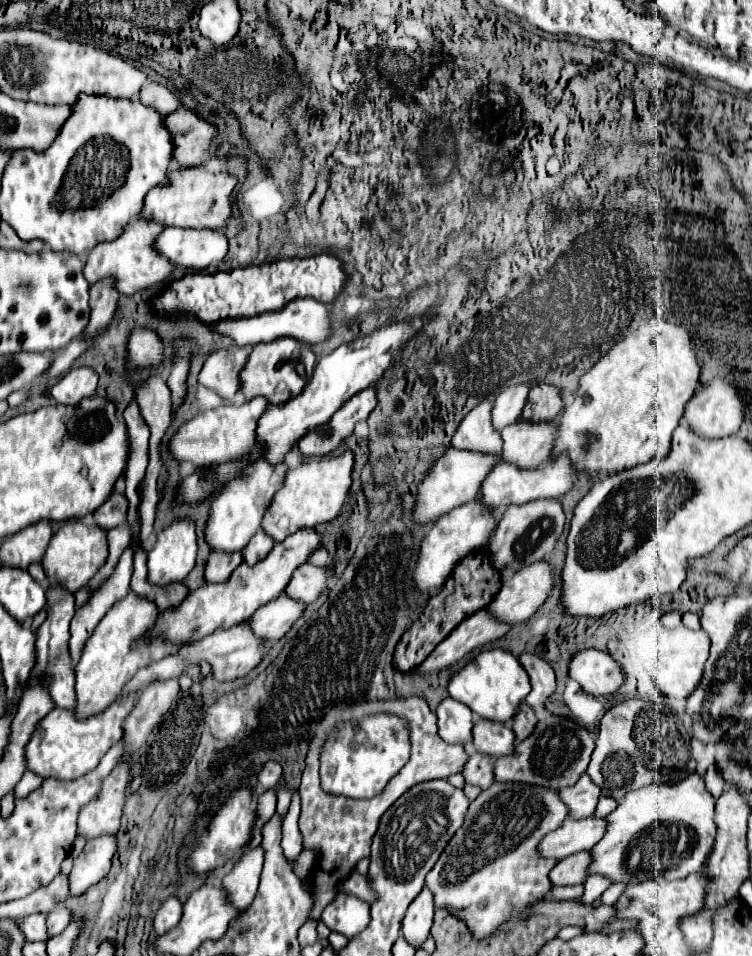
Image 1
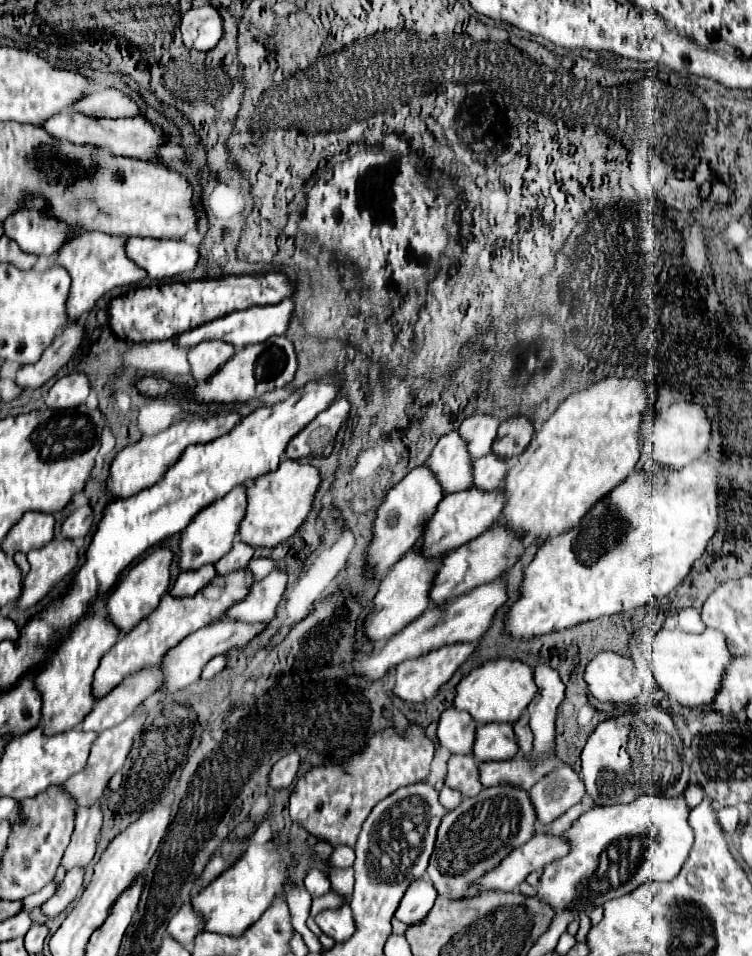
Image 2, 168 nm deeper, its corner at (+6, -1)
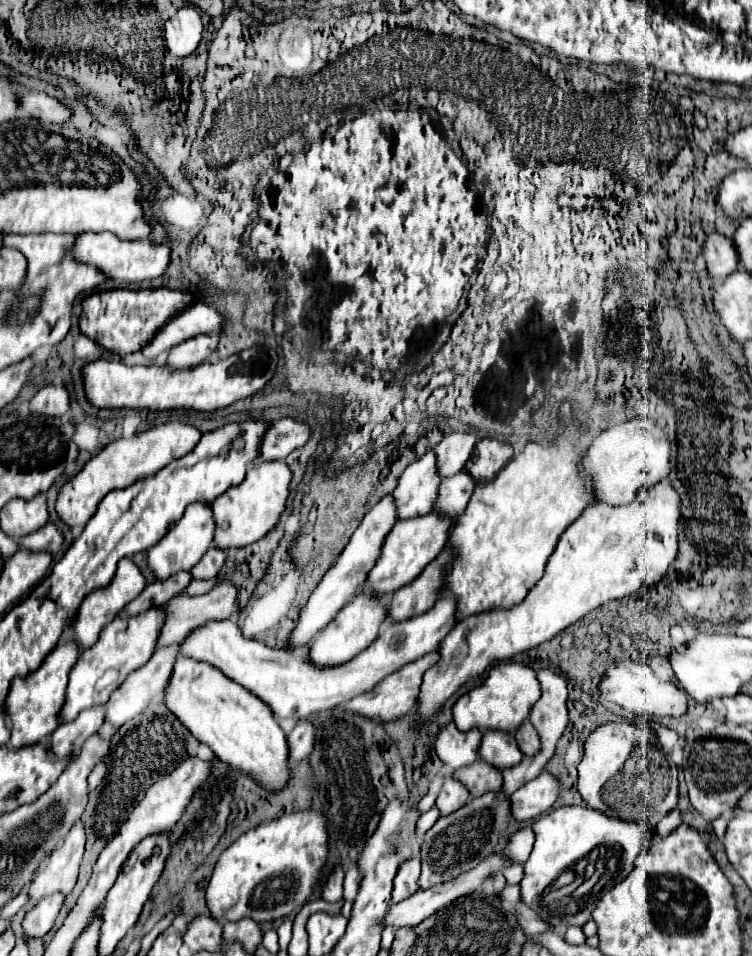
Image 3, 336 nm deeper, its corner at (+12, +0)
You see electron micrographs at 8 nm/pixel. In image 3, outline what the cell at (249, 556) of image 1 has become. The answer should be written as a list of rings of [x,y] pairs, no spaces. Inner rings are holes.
[[[212,546],[208,550],[208,554],[204,554],[204,558],[190,572],[198,580],[210,580],[210,578],[214,578],[222,570],[224,562],[226,562],[226,552],[216,548],[216,546]]]

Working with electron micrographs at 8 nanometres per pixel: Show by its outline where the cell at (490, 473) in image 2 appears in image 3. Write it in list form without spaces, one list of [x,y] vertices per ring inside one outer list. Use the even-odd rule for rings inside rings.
[[[464,470],[454,474],[452,478],[444,478],[440,484],[440,494],[434,510],[442,514],[452,514],[454,518],[458,518],[466,510],[468,498],[472,496],[472,490],[476,488],[476,484],[478,484],[476,478],[468,478]]]

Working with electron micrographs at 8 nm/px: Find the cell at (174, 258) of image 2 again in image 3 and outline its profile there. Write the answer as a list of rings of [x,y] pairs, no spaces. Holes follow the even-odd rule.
[[[110,232],[80,234],[74,246],[74,256],[78,260],[92,264],[110,278],[122,282],[142,282],[162,276],[170,264],[170,252],[168,244],[154,244],[150,240],[120,240]]]

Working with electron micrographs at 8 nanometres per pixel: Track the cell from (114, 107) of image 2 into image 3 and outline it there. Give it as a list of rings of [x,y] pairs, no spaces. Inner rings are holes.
[[[44,92],[20,94],[20,108],[26,110],[28,114],[36,116],[38,120],[50,122],[50,124],[66,124],[72,118],[70,106],[66,106],[58,98],[52,98]]]

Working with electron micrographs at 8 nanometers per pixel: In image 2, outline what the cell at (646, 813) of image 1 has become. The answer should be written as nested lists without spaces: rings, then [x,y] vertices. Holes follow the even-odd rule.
[[[642,795],[628,805],[596,805],[588,809],[570,825],[568,831],[564,831],[564,841],[570,845],[570,853],[544,867],[538,883],[538,897],[558,913],[572,909],[576,913],[590,913],[594,907],[634,891],[634,887],[642,885],[644,881],[666,881],[678,875],[682,863],[686,861],[686,851],[690,851],[690,843],[694,841],[694,833],[688,825],[688,807],[684,797],[664,799]]]

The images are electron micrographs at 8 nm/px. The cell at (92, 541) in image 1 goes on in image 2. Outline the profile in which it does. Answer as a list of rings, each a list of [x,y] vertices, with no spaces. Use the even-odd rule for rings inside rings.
[[[52,539],[48,545],[28,553],[30,571],[22,579],[18,609],[36,605],[54,585],[58,585],[78,563],[78,549],[68,539]]]

